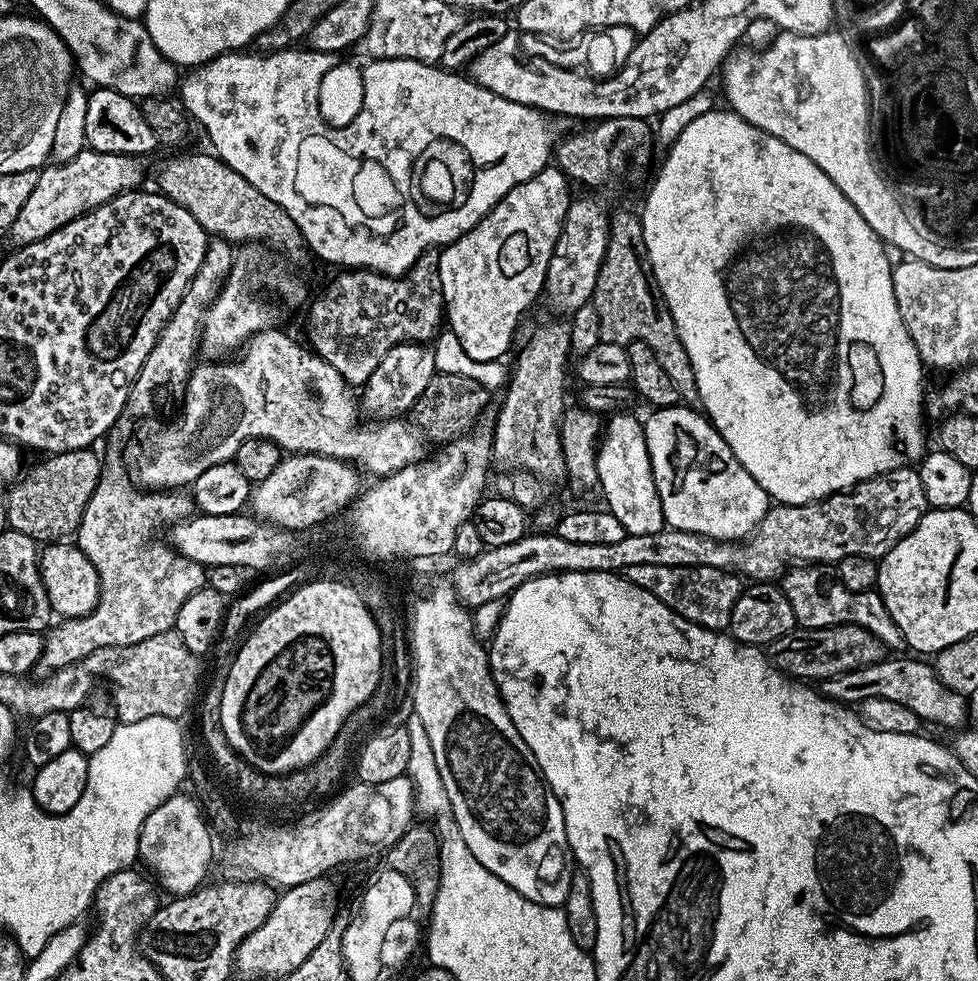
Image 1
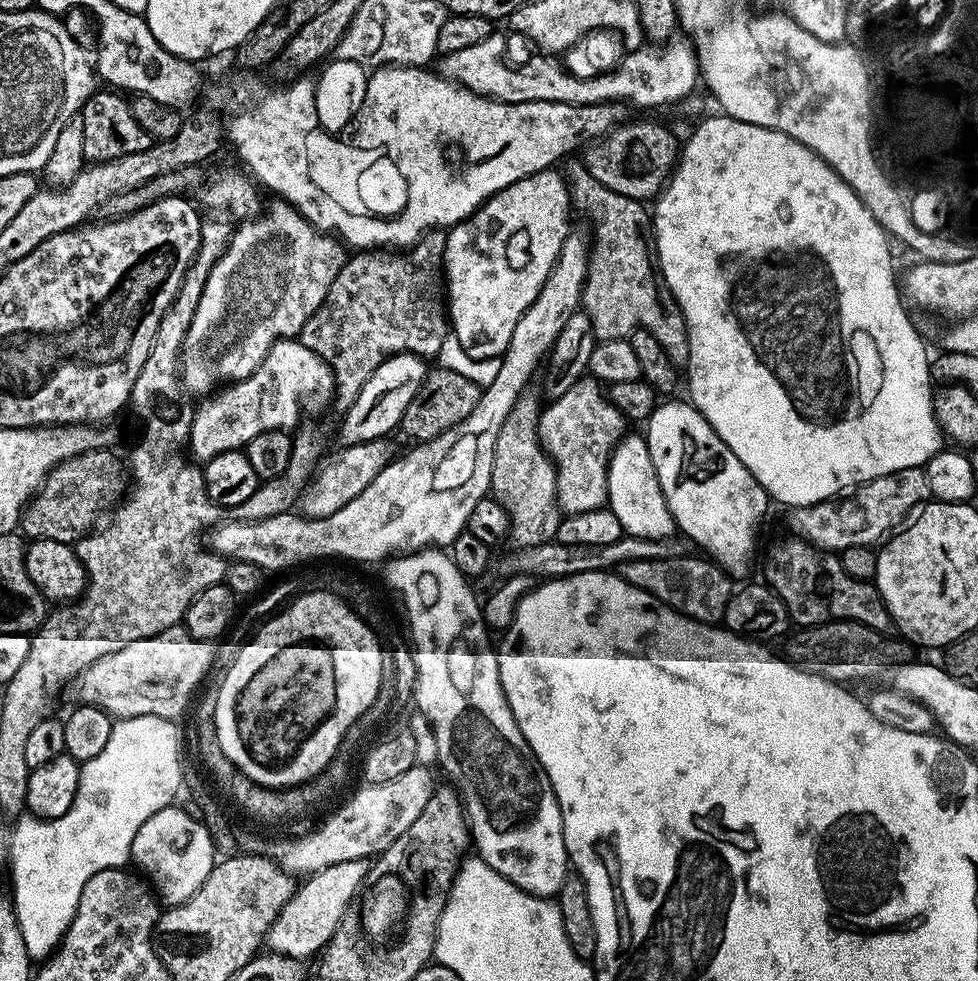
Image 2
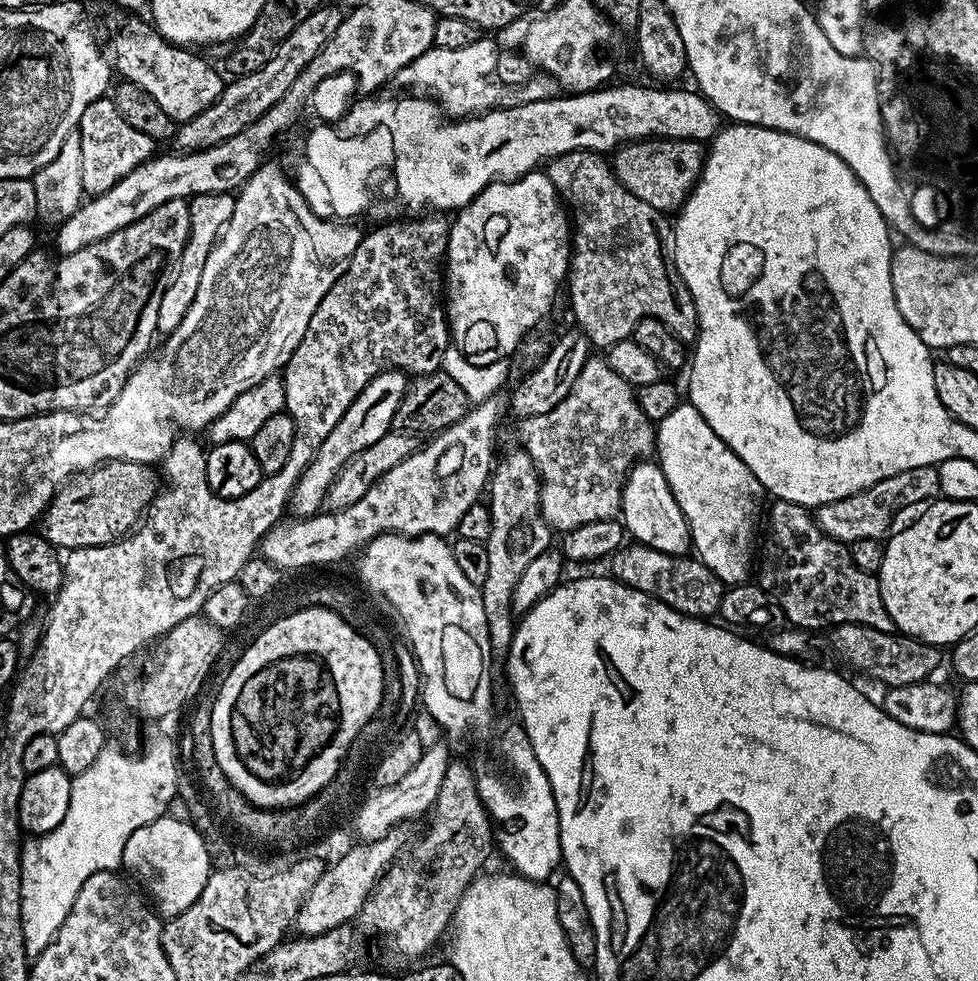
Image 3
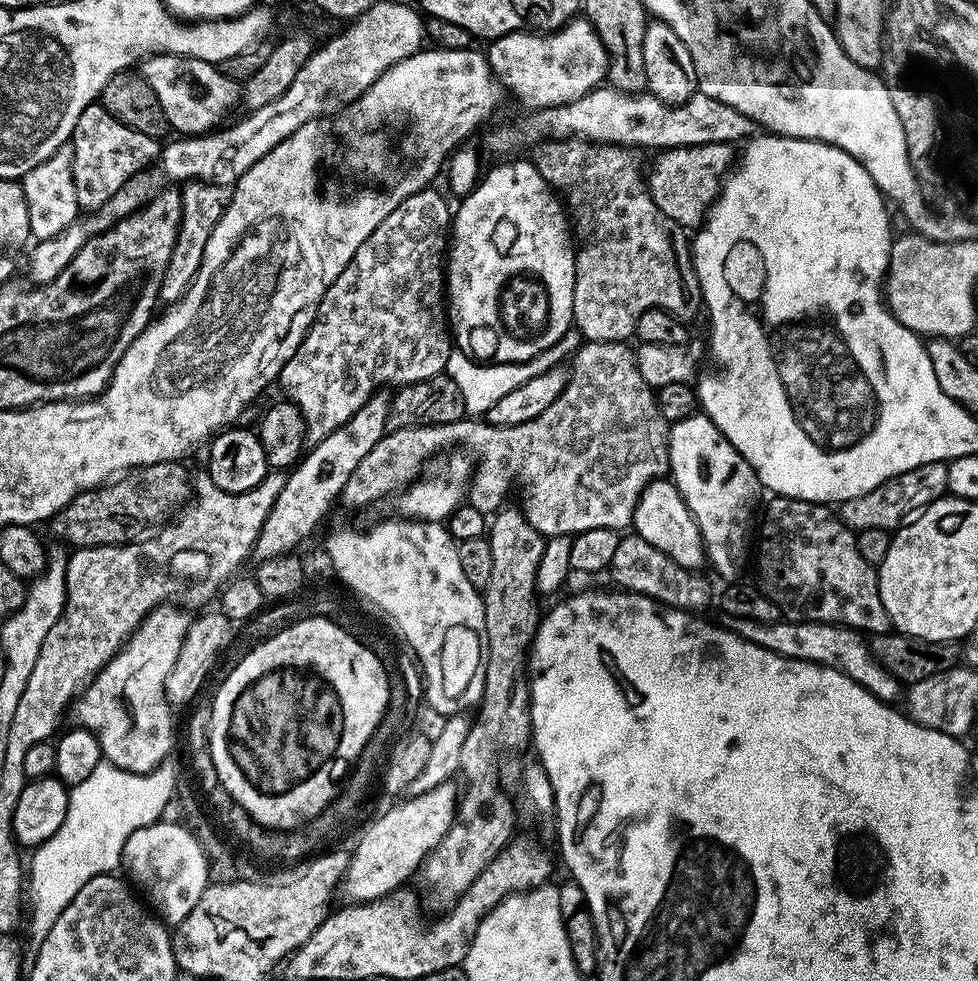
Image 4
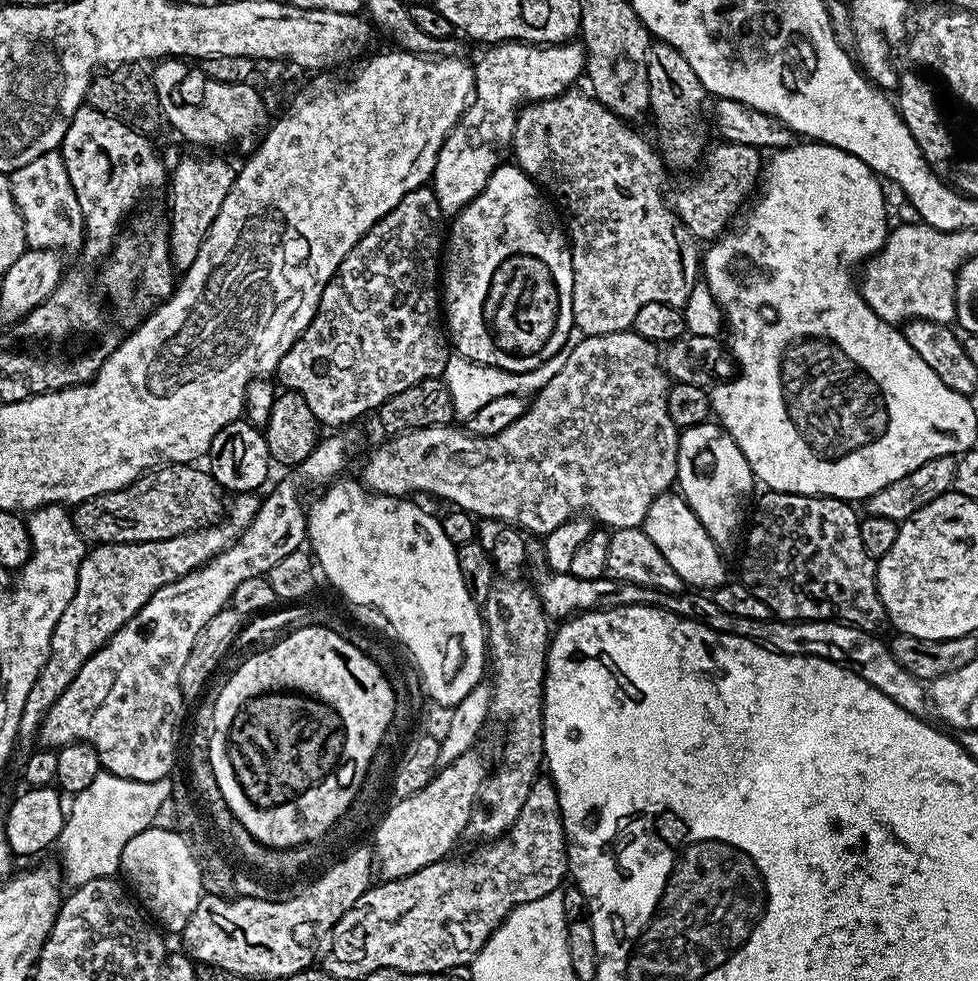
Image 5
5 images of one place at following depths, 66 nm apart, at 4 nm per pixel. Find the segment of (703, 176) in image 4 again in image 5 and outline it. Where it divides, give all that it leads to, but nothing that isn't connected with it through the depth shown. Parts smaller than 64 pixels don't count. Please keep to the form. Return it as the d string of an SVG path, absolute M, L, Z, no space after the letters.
M720 142L717 145L717 148L709 147L705 151L702 157L704 169L701 170L700 176L694 177L692 181L682 181L673 192L670 192L673 212L687 226L690 234L700 242L719 240L724 235L745 207L744 199L757 191L758 181L762 176L761 149L727 142Z

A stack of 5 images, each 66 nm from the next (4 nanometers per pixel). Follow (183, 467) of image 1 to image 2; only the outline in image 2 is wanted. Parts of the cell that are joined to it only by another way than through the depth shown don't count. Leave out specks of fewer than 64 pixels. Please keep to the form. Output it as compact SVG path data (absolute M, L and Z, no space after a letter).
M299 339L279 340L266 354L264 361L245 380L225 383L219 390L213 391L207 398L201 399L204 401L201 402L200 409L195 409L192 412L192 426L186 441L187 447L192 447L197 461L207 462L223 452L243 449L254 438L258 438L258 434L262 434L266 430L295 429L302 420L300 407L303 404L318 404L324 408L327 404L329 406L333 395L332 370L328 364L314 350L301 344Z

